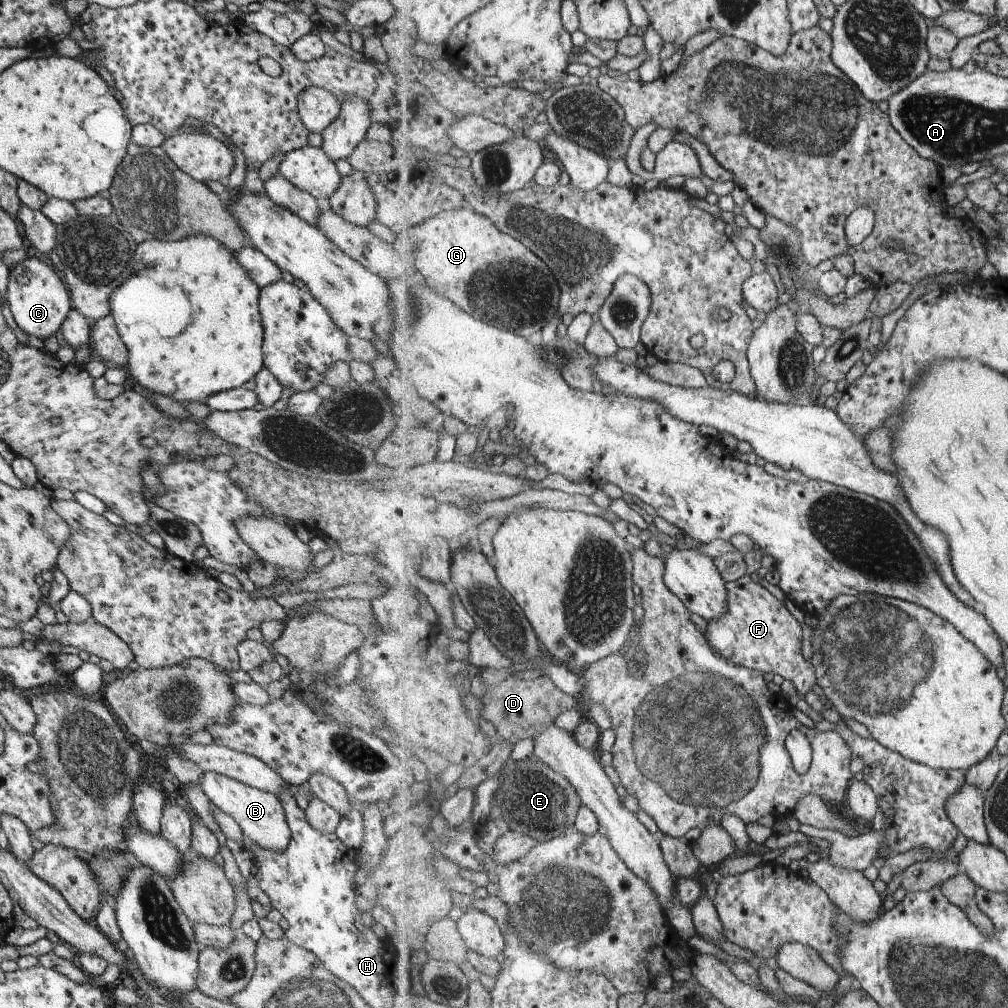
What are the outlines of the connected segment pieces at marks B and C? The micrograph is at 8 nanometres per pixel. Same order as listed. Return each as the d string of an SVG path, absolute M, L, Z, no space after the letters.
M211 771L202 773L199 784L208 802L233 818L235 824L241 829L245 841L275 852L282 852L286 848L290 830L285 822L282 806L273 793L244 785L235 779Z
M32 255L31 257L26 256L22 261L15 260L11 268L8 269L6 291L3 296L7 301L7 306L9 306L15 324L17 324L25 334L39 338L42 342L51 335L57 335L59 337L60 326L66 319L68 310L72 308L68 290L59 273L47 260L42 258L37 259Z

